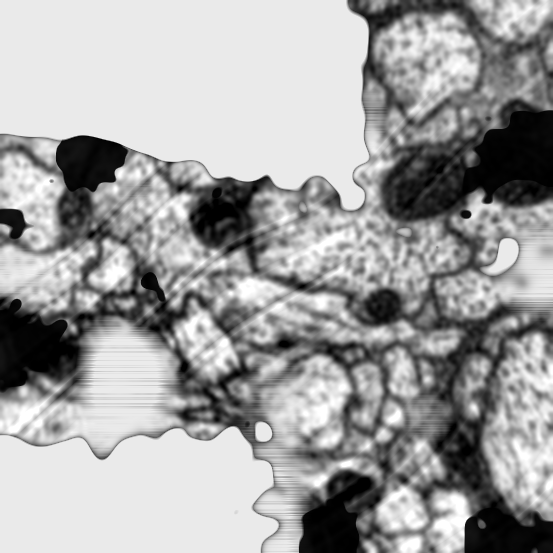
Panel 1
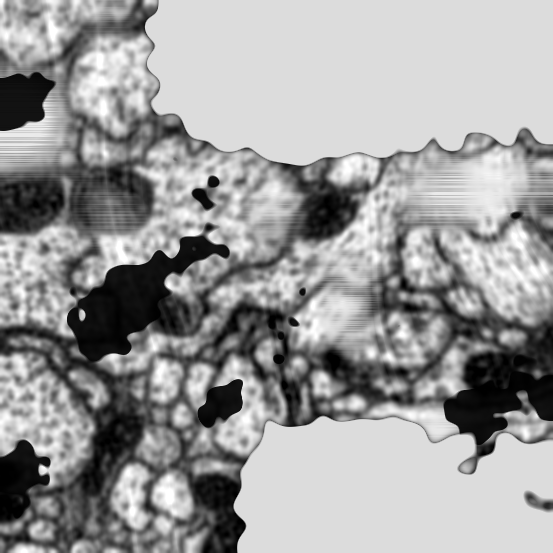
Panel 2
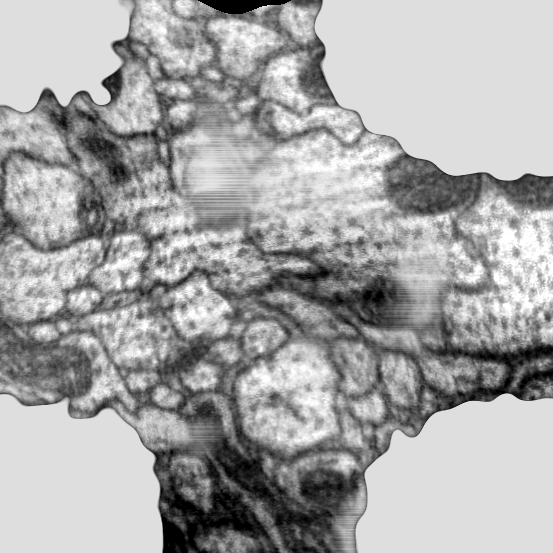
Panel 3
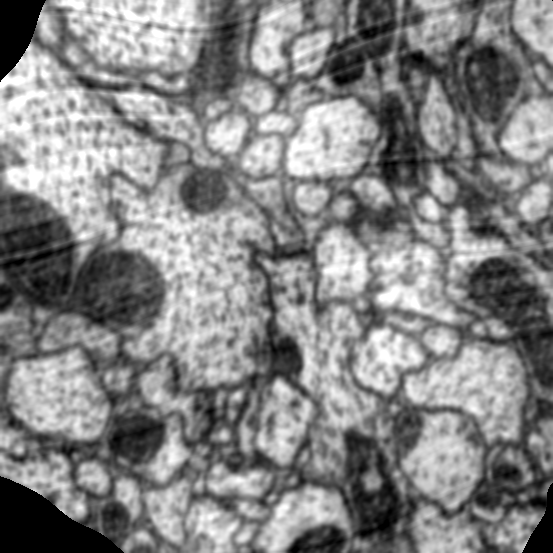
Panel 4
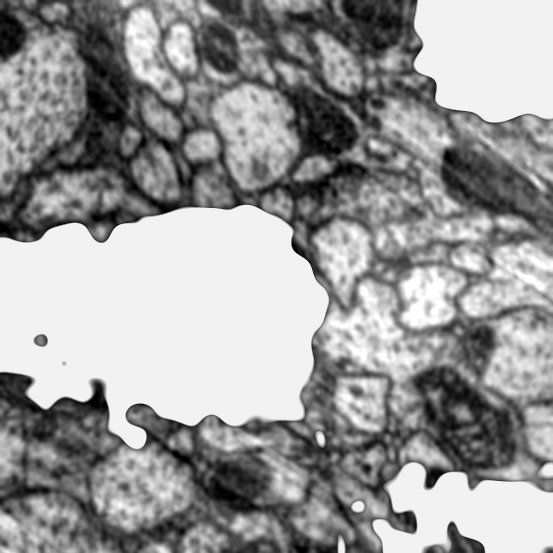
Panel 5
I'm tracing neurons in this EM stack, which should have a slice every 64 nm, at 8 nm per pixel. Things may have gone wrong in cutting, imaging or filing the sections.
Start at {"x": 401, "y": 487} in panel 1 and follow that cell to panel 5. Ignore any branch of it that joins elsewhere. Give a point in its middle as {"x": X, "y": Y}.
{"x": 178, "y": 44}

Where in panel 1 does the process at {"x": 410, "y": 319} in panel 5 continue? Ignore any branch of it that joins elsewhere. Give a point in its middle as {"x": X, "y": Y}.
{"x": 117, "y": 272}

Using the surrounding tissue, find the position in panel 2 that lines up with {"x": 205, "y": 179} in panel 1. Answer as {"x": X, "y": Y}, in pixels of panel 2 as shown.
{"x": 347, "y": 180}

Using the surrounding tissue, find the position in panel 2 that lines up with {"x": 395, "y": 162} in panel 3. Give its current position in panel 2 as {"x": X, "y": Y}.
{"x": 147, "y": 181}

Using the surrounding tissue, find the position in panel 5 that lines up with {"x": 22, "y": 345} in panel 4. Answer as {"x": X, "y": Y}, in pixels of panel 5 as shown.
{"x": 84, "y": 454}

